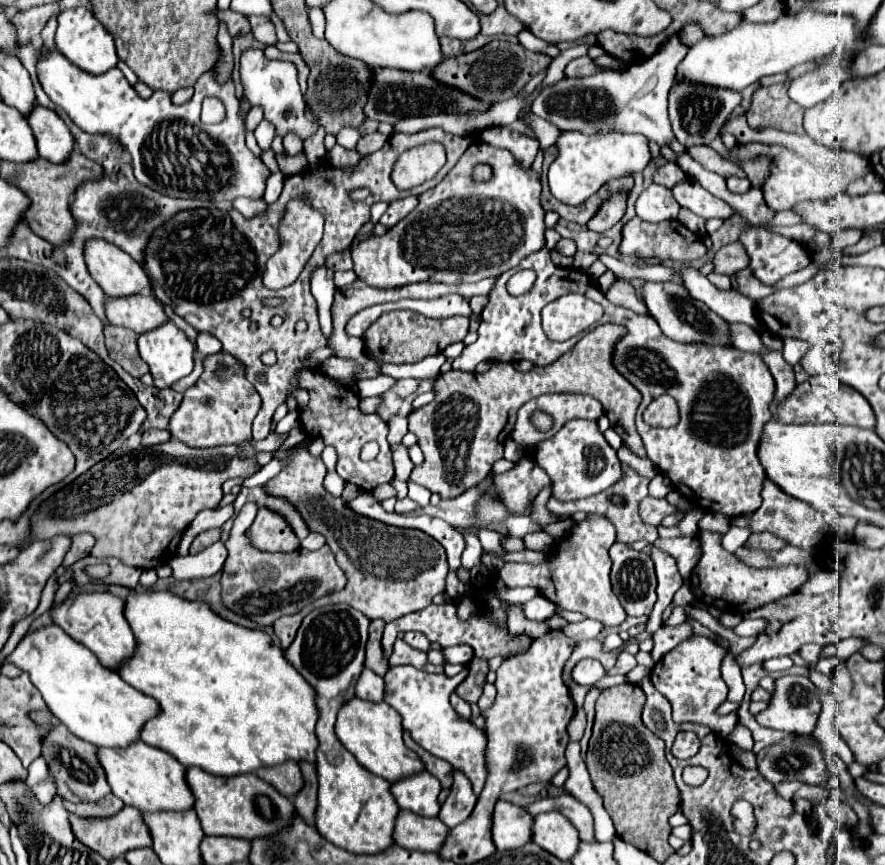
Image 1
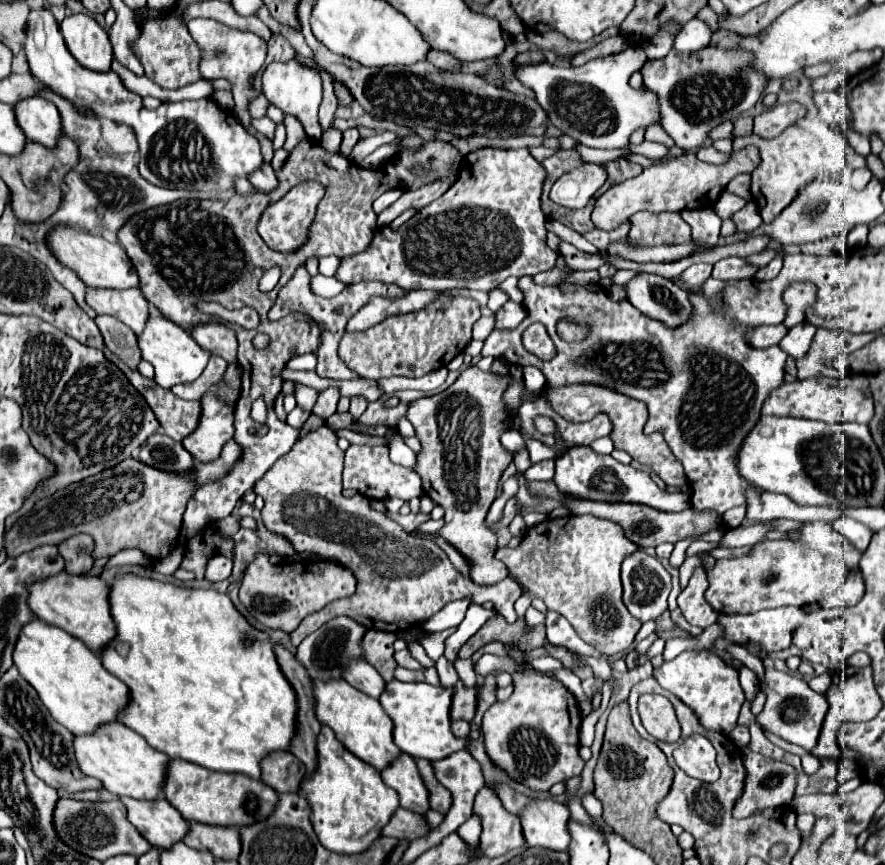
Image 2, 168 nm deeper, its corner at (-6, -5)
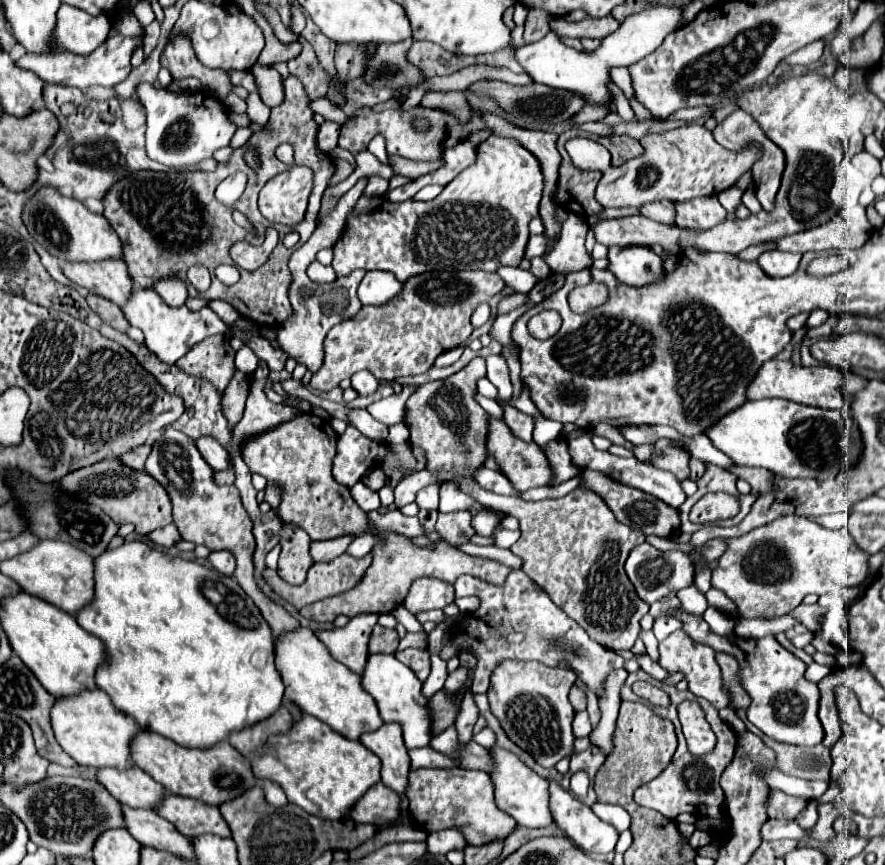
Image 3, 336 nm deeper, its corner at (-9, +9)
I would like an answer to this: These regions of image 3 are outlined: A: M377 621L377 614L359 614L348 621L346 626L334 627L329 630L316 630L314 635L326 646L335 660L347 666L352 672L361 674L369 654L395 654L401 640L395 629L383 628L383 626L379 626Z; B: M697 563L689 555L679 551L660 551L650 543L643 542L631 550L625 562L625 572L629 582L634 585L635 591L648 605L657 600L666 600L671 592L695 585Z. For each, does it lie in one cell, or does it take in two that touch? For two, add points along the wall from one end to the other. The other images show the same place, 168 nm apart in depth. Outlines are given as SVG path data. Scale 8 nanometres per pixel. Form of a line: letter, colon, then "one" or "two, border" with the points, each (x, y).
A: two, border (376, 622), (367, 640), (367, 651), (369, 653)
B: one

